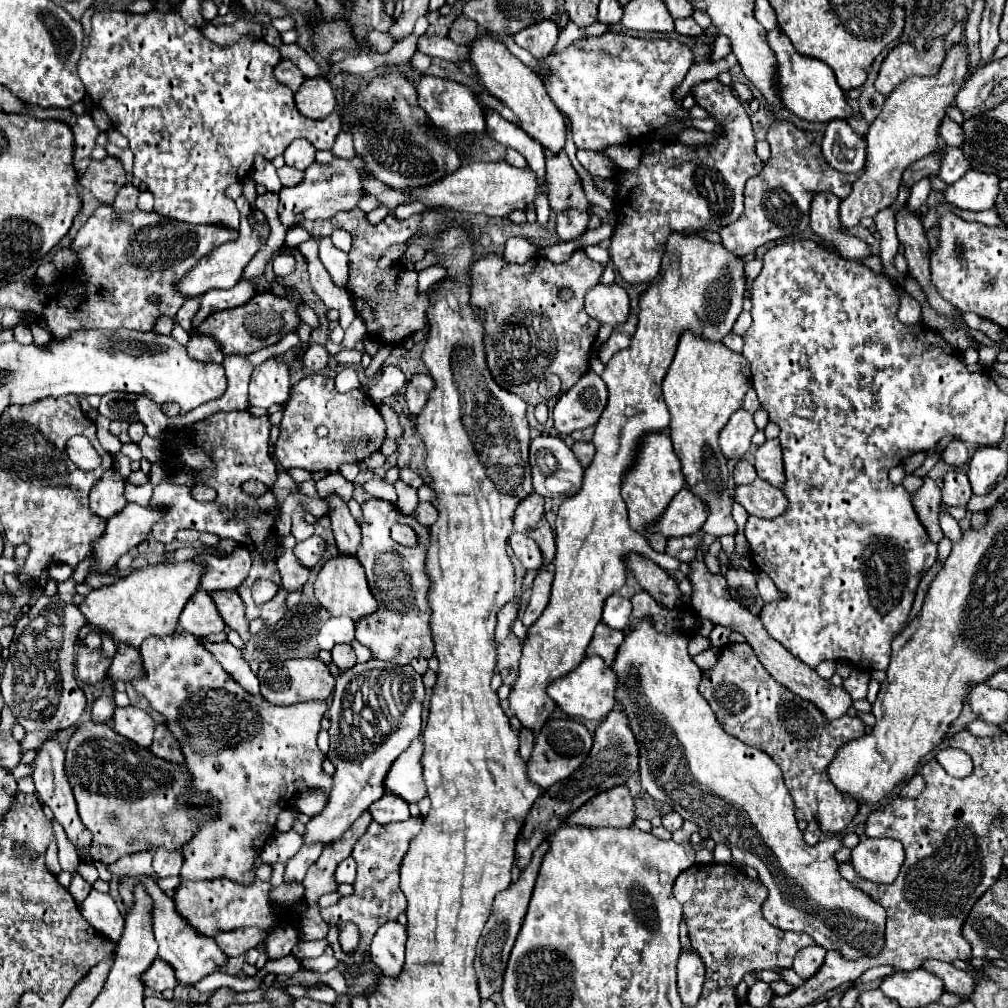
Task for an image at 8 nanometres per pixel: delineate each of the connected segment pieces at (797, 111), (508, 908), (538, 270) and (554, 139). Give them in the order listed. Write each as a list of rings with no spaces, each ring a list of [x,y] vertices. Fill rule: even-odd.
[[[780,29],[768,33],[768,45],[776,53],[776,87],[786,109],[790,109],[800,119],[820,123],[832,119],[848,119],[852,115],[852,109],[844,99],[844,91],[838,87],[836,77],[826,63],[796,53],[790,39]]]
[[[542,843],[534,853],[532,853],[532,861],[528,863],[528,867],[520,873],[520,879],[510,885],[508,889],[504,889],[502,893],[496,895],[496,901],[494,901],[494,907],[490,911],[490,917],[484,925],[484,931],[482,931],[482,937],[476,945],[476,959],[474,959],[474,971],[476,971],[476,977],[478,977],[478,989],[480,989],[480,997],[482,999],[488,999],[492,993],[500,991],[502,989],[502,975],[504,975],[504,969],[506,969],[506,961],[510,957],[510,951],[512,951],[512,945],[516,941],[516,935],[522,927],[522,919],[526,915],[526,909],[528,909],[528,903],[530,903],[530,897],[532,897],[532,889],[534,889],[534,881],[536,881],[536,875],[538,875],[538,869],[540,869],[540,863],[542,863],[542,857],[544,853],[548,851],[548,843]]]
[[[584,249],[574,251],[574,255],[554,265],[544,257],[530,259],[524,265],[508,263],[502,255],[486,255],[476,261],[472,267],[472,291],[470,291],[470,305],[484,311],[484,351],[486,351],[486,365],[494,377],[494,381],[510,393],[516,393],[528,403],[528,409],[534,413],[536,405],[542,403],[538,395],[538,383],[544,375],[556,373],[562,379],[562,389],[570,389],[588,369],[590,369],[590,353],[596,341],[600,323],[592,321],[584,311],[584,295],[592,287],[598,285],[604,265],[594,263]],[[568,287],[574,291],[570,301],[562,301],[558,297],[560,289]]]
[[[480,35],[472,43],[470,61],[474,63],[476,73],[480,75],[488,93],[498,97],[506,107],[516,113],[516,117],[520,119],[520,129],[536,139],[544,149],[550,149],[554,155],[558,155],[566,145],[566,123],[558,107],[548,97],[544,83],[538,79],[538,75],[518,57],[514,57],[502,43],[494,41],[488,35]]]

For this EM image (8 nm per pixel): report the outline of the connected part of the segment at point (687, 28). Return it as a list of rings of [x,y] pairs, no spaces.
[[[686,17],[686,19],[676,19],[676,31],[680,35],[702,35],[702,27],[692,19],[692,17]]]

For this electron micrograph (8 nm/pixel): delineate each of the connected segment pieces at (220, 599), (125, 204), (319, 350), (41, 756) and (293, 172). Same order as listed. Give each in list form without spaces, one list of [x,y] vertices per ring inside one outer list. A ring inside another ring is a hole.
[[[216,591],[212,593],[212,599],[216,601],[216,607],[228,627],[232,627],[244,641],[250,639],[250,621],[244,613],[244,603],[236,591]]]
[[[126,183],[124,189],[120,189],[120,193],[118,193],[116,201],[112,203],[112,207],[116,207],[118,213],[134,211],[136,203],[138,203],[138,195],[140,195],[140,187],[136,187],[132,183]]]
[[[310,343],[304,353],[304,365],[314,373],[320,373],[328,365],[328,359],[330,355],[320,343]]]
[[[48,739],[40,749],[38,755],[34,759],[34,773],[32,773],[34,785],[38,795],[44,799],[44,803],[54,811],[56,821],[64,827],[64,831],[68,833],[68,839],[76,845],[78,853],[80,853],[80,863],[86,863],[90,857],[90,847],[92,847],[92,833],[82,825],[82,819],[78,815],[78,807],[74,801],[74,793],[68,785],[68,777],[64,771],[64,749],[58,745],[58,741]]]
[[[284,165],[282,169],[278,169],[278,177],[280,177],[282,185],[284,185],[284,187],[288,187],[288,185],[298,185],[298,183],[302,181],[304,173],[302,173],[302,171],[298,171],[298,169],[294,169],[294,167]]]

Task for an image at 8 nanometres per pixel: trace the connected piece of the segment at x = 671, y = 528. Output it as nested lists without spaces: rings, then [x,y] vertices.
[[[682,489],[668,509],[664,511],[662,519],[650,527],[650,531],[658,531],[666,537],[682,537],[696,533],[708,517],[708,505],[700,497],[696,497],[690,489]]]

